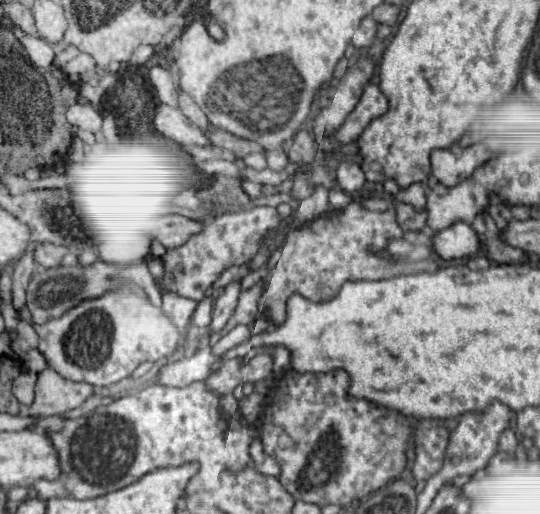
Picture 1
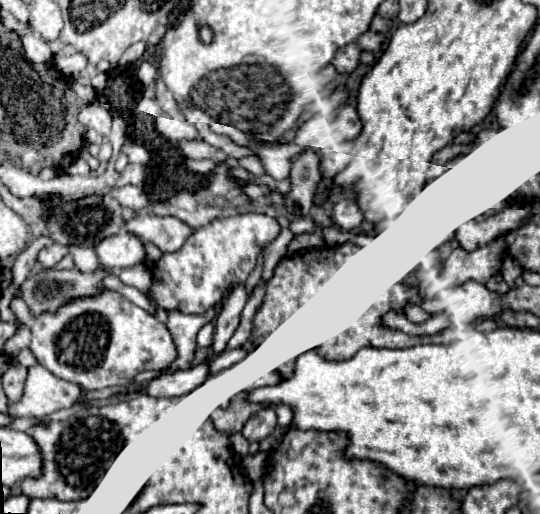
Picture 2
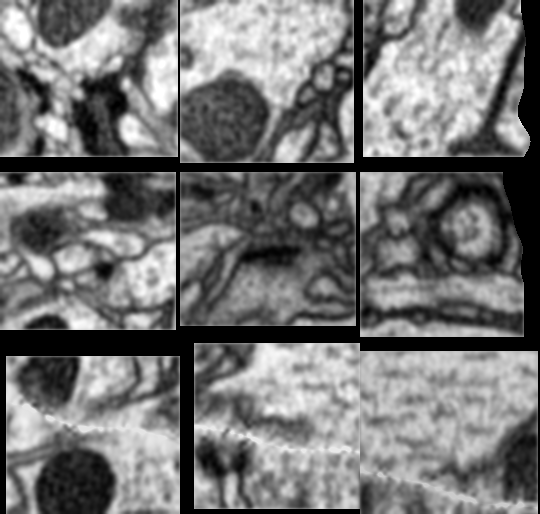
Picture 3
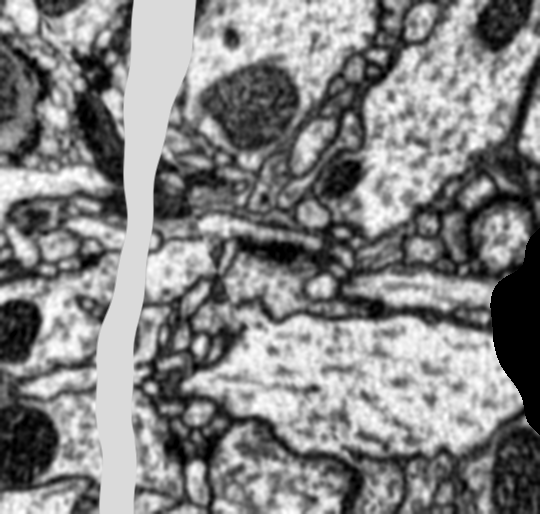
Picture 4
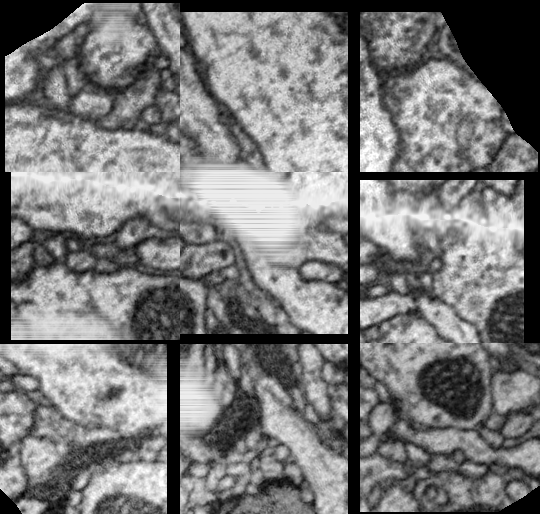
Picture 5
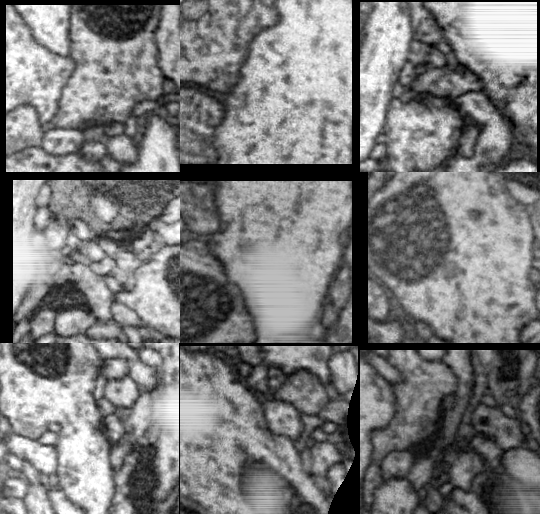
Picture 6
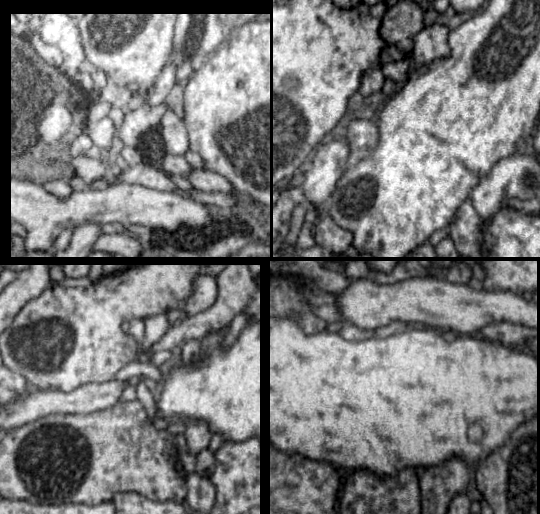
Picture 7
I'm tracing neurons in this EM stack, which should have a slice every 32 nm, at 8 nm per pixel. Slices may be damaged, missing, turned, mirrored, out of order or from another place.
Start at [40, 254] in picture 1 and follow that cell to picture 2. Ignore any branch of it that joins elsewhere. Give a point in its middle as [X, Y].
[51, 256]

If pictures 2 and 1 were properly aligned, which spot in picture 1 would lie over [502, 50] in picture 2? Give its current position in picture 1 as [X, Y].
[522, 18]

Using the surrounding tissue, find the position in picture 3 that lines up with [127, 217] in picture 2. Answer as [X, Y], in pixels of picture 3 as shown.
[87, 228]

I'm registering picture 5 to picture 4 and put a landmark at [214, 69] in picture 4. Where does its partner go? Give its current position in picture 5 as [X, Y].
[145, 392]

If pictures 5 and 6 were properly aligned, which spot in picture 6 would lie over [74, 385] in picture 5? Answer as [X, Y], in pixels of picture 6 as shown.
[505, 247]

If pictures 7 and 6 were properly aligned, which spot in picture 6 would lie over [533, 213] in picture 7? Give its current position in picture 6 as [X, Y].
[456, 149]

